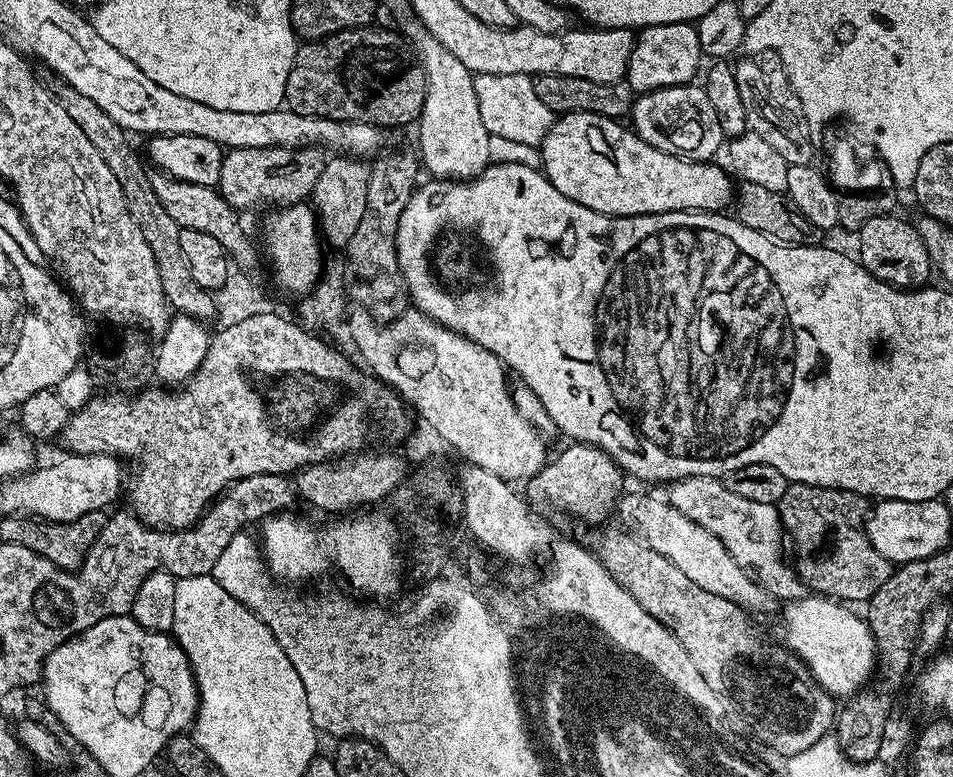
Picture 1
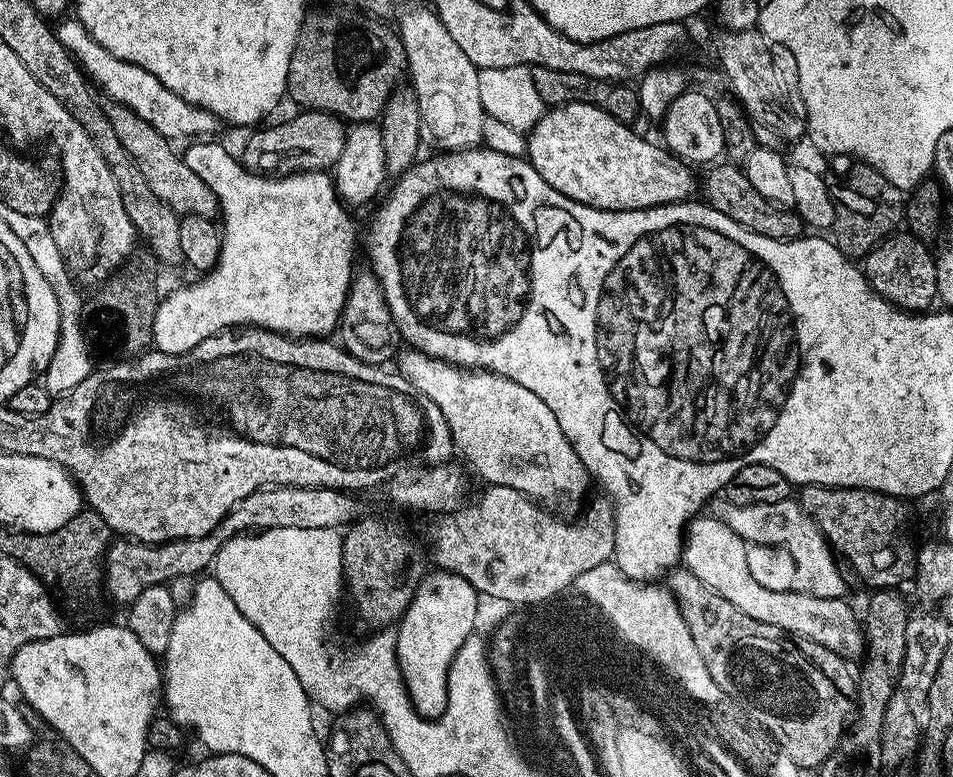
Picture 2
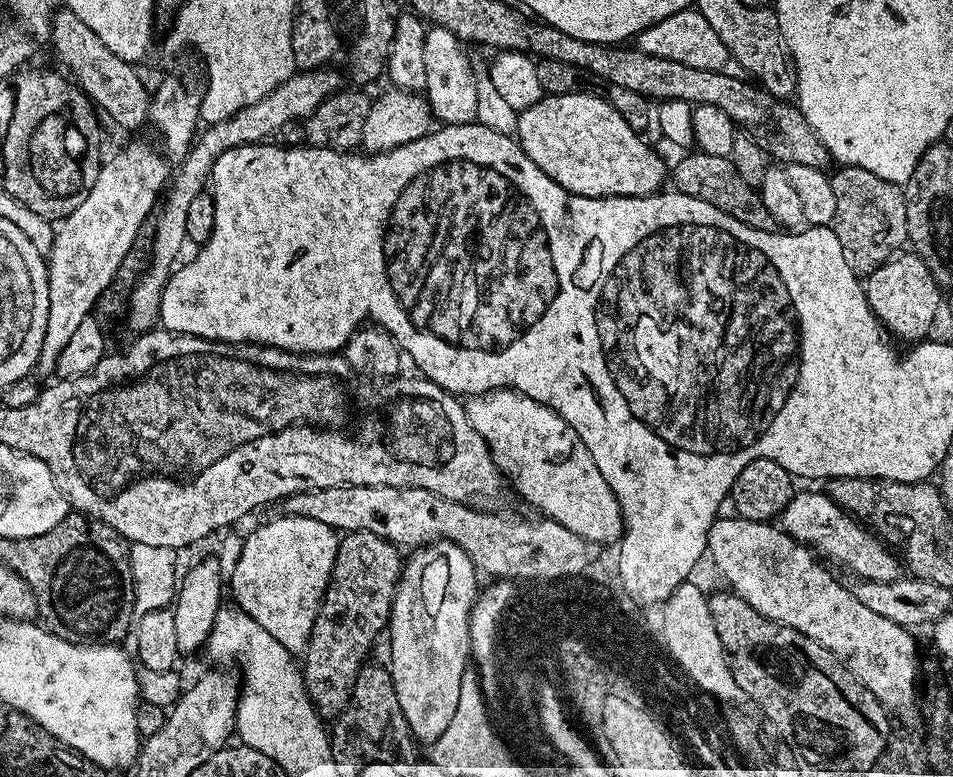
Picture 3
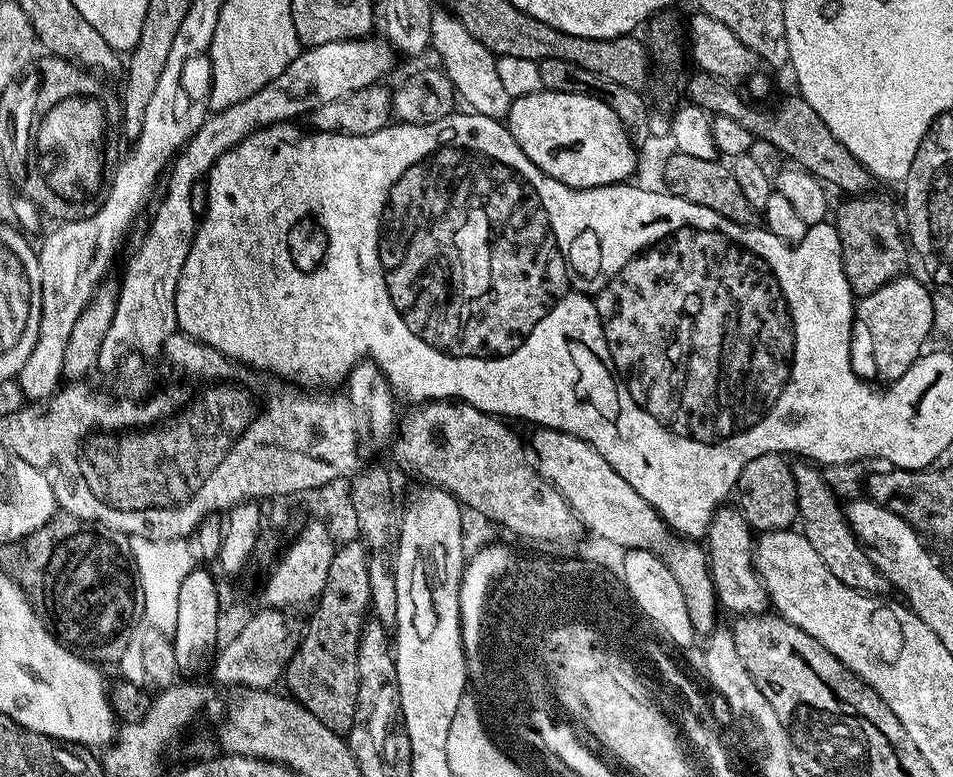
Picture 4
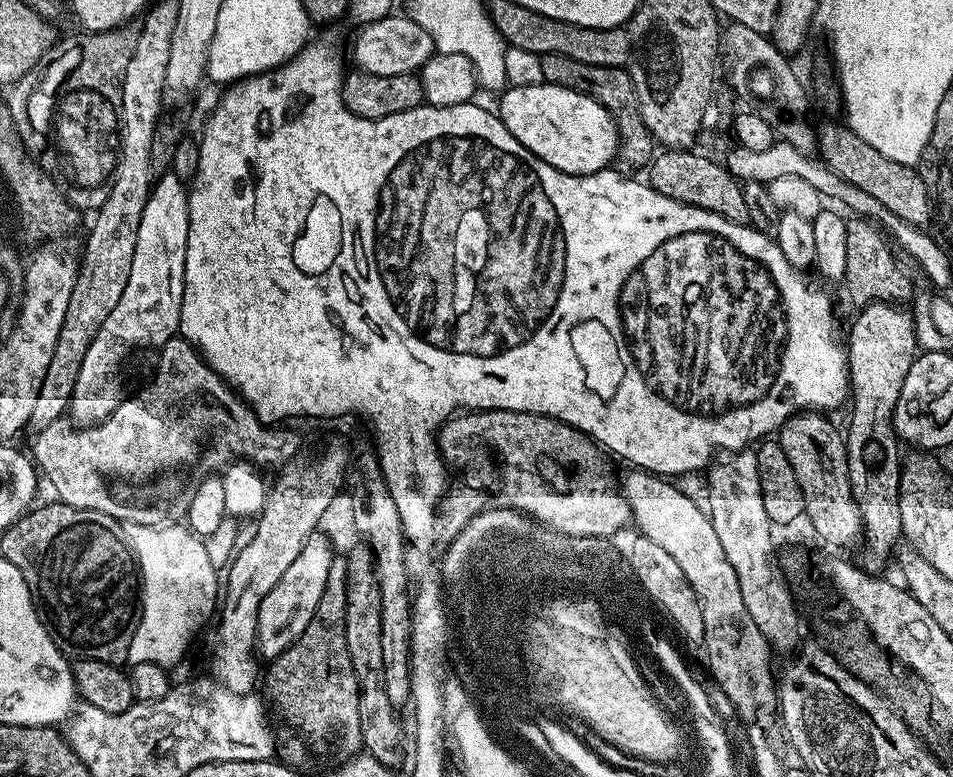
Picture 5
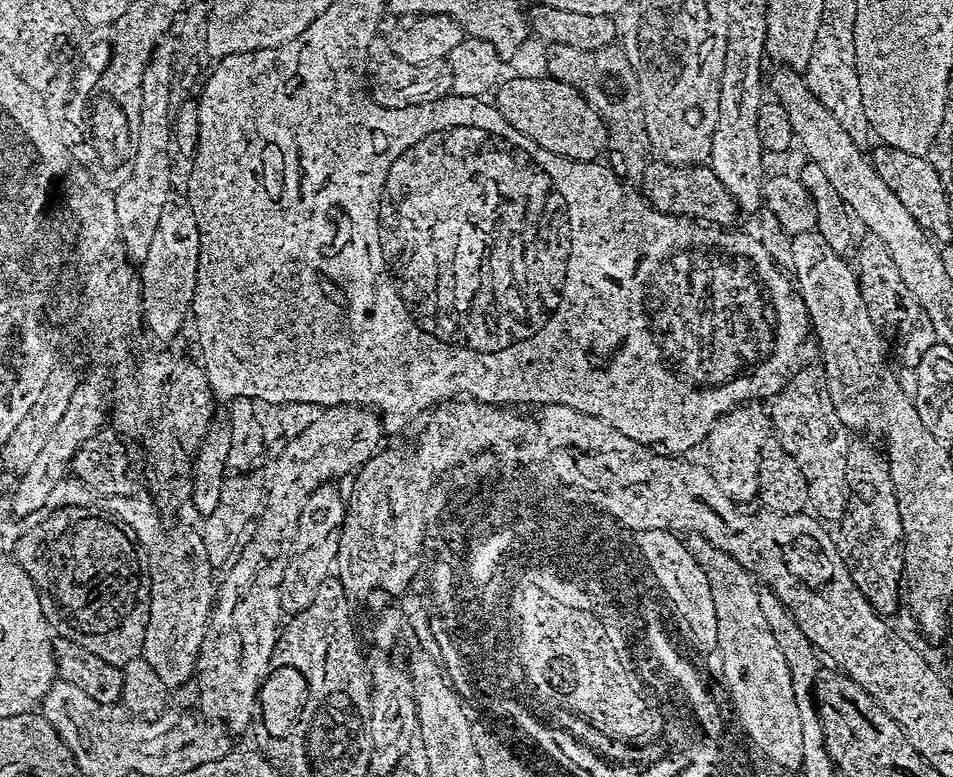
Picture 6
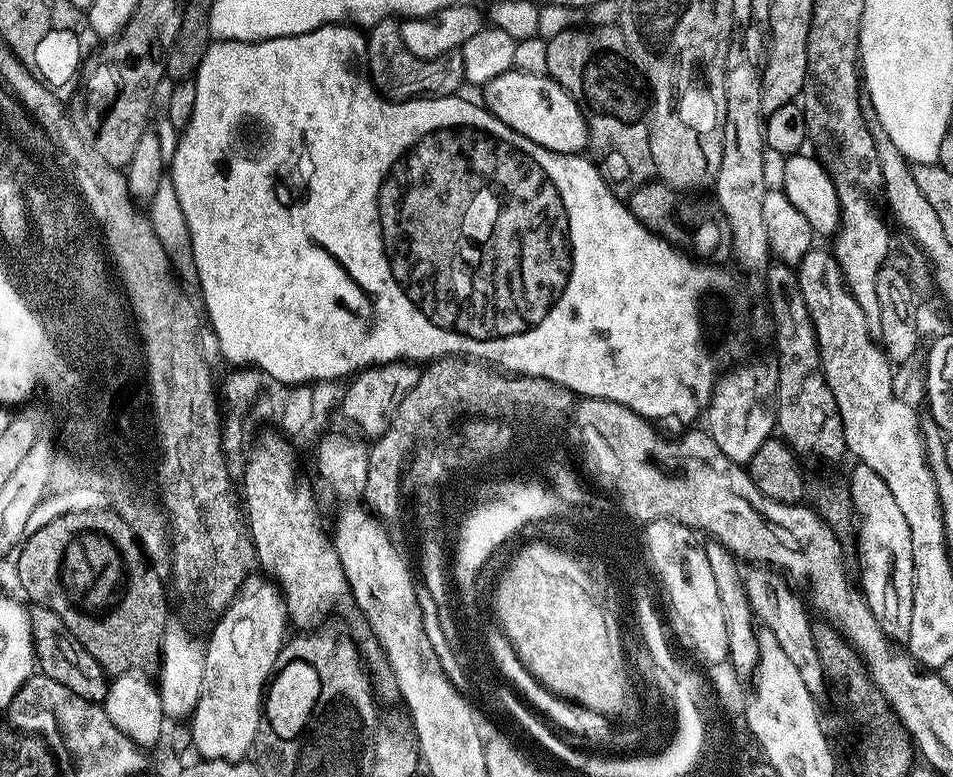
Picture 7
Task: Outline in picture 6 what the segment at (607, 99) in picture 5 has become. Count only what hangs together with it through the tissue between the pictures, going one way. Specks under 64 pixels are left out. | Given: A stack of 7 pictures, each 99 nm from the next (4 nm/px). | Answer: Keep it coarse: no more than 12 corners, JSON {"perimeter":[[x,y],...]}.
{"perimeter":[[550,44],[551,79],[604,119],[607,167],[650,162],[642,90],[623,47]]}

